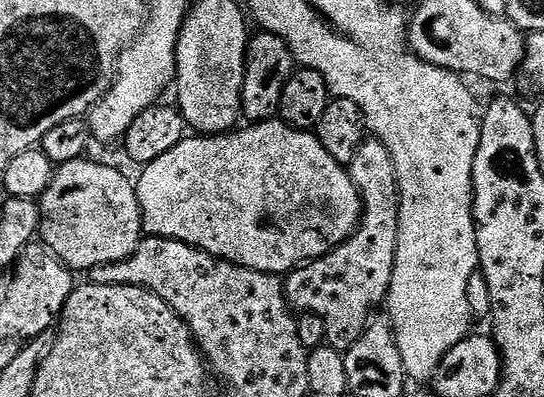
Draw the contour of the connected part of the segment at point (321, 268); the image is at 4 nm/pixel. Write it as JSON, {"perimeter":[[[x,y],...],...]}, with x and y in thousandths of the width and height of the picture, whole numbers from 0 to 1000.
{"perimeter":[[[675,345],[662,365],[662,375],[654,375],[654,395],[647,395],[640,428],[665,499],[665,552],[658,562],[658,574],[618,627],[610,627],[596,647],[568,655],[555,670],[542,673],[522,703],[526,753],[535,776],[548,788],[586,793],[599,814],[601,846],[621,844],[618,872],[631,889],[647,869],[654,869],[669,829],[684,811],[680,781],[711,761],[721,718],[721,688],[728,668],[728,627],[735,607],[732,448],[721,385],[713,385],[713,375],[697,350]]]}

